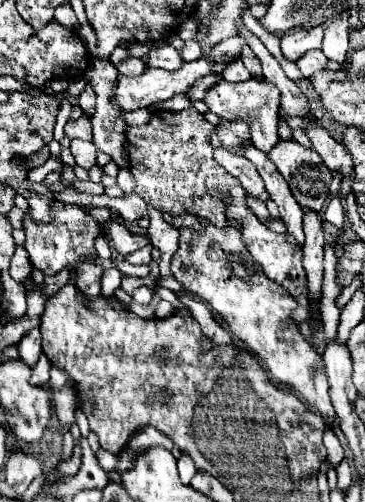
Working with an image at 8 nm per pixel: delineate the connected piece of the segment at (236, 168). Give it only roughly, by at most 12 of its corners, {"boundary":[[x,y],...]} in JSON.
{"boundary":[[224,149],[214,151],[230,175],[250,197],[270,199],[252,161]]}

